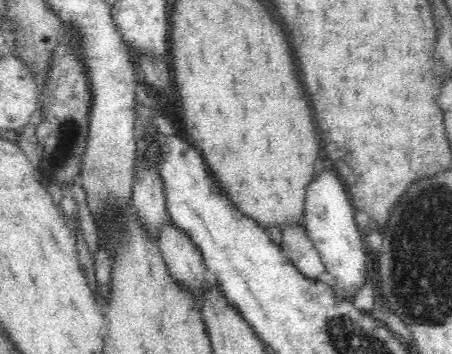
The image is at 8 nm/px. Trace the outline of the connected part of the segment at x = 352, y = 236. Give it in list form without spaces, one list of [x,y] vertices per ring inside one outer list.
[[[335,170],[317,172],[308,184],[304,202],[303,223],[313,246],[319,251],[325,270],[343,283],[337,294],[344,297],[345,291],[356,291],[369,278],[369,260],[365,256],[365,240],[353,219],[355,211],[345,183]]]

